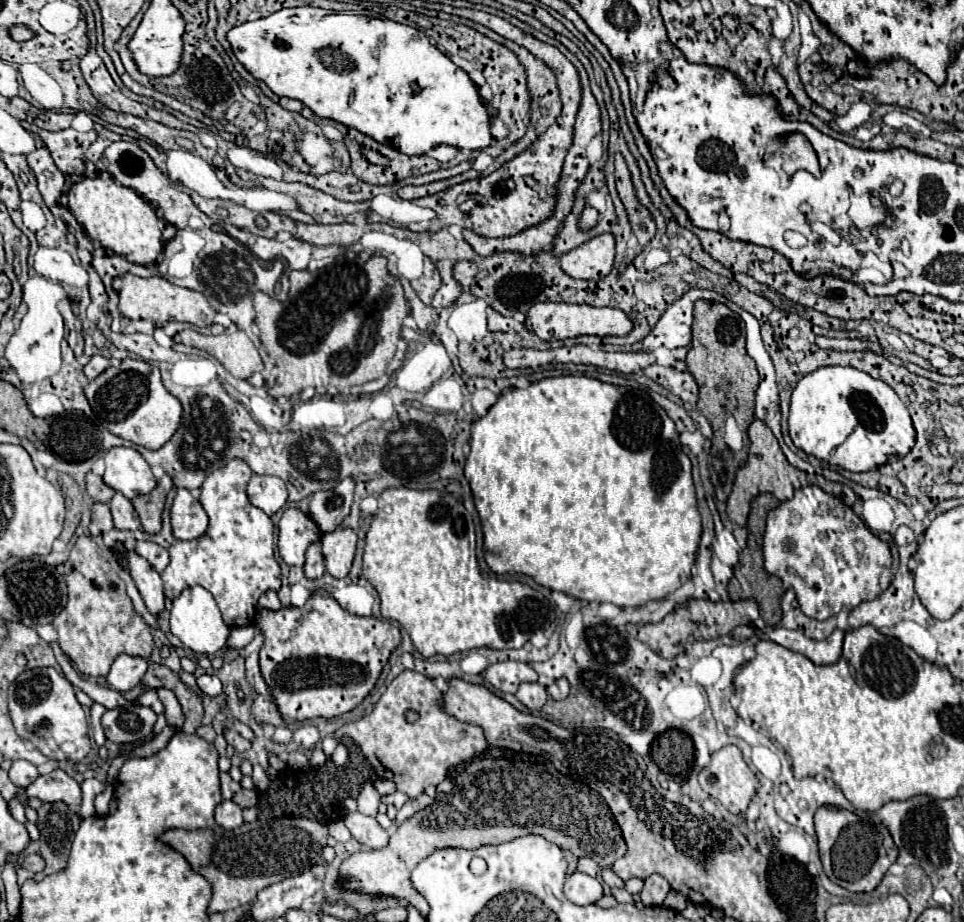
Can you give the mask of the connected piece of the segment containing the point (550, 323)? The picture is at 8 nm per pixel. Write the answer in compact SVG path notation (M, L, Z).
M537 303L527 313L529 327L543 341L551 339L573 339L579 335L629 335L633 331L633 321L621 311L613 307L591 307L591 305L569 305L569 303Z

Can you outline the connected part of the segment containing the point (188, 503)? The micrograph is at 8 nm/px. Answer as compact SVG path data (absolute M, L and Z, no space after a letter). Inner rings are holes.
M179 489L171 507L171 523L173 535L181 541L197 539L207 529L207 513L203 505L187 491Z

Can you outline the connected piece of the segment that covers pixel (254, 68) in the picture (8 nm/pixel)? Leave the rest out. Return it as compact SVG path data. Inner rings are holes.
M295 7L237 25L227 33L227 39L245 69L265 81L275 95L297 99L315 115L335 119L383 145L393 145L405 155L425 155L439 145L485 149L493 143L491 115L481 101L477 85L415 27L357 11Z

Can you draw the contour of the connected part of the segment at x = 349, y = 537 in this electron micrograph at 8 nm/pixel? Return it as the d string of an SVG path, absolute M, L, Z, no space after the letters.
M339 527L333 533L323 535L321 545L323 545L327 573L331 573L333 577L345 577L351 569L355 555L355 545L357 545L355 531Z

